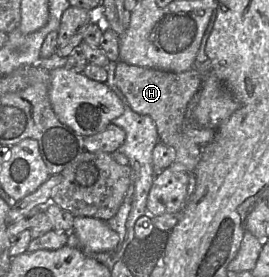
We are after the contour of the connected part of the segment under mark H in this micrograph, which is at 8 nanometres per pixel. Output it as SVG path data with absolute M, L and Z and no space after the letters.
M118 61L115 82L133 111L153 119L159 139L175 152L175 164L194 174L201 158L201 147L183 133L188 103L201 88L203 77L196 67L182 73L140 67Z

